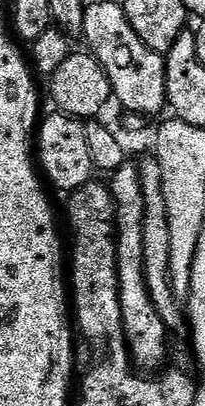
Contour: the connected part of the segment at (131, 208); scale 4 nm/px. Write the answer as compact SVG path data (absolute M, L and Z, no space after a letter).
M133 161L123 162L108 178L110 194L114 198L112 221L118 247L118 295L122 328L126 337L126 349L139 367L156 366L166 358L166 338L168 331L164 320L156 313L156 304L148 296L148 284L144 284L144 234L142 232L142 188L138 184L140 173Z

